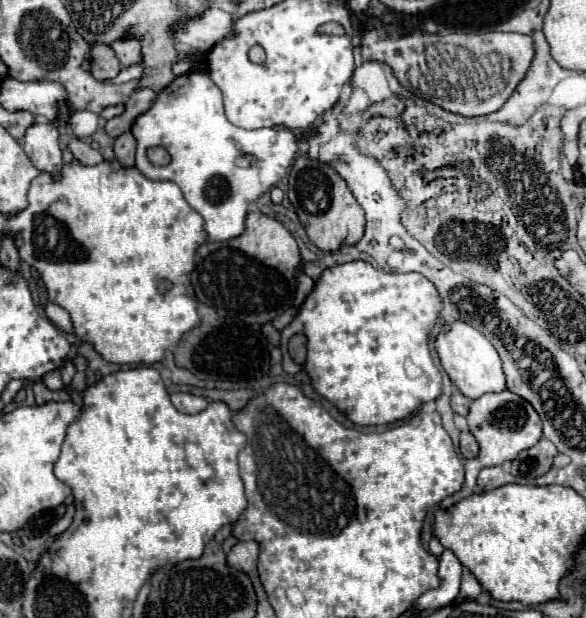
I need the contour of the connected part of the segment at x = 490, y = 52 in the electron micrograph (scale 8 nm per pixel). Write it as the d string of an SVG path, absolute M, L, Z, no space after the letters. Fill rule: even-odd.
M371 17L369 29L361 39L361 55L365 61L387 63L399 83L417 97L451 113L477 117L497 111L513 93L513 87L517 87L531 65L533 41L519 33L453 33L437 37L415 31L413 35L401 37L397 25L385 27L377 17Z

